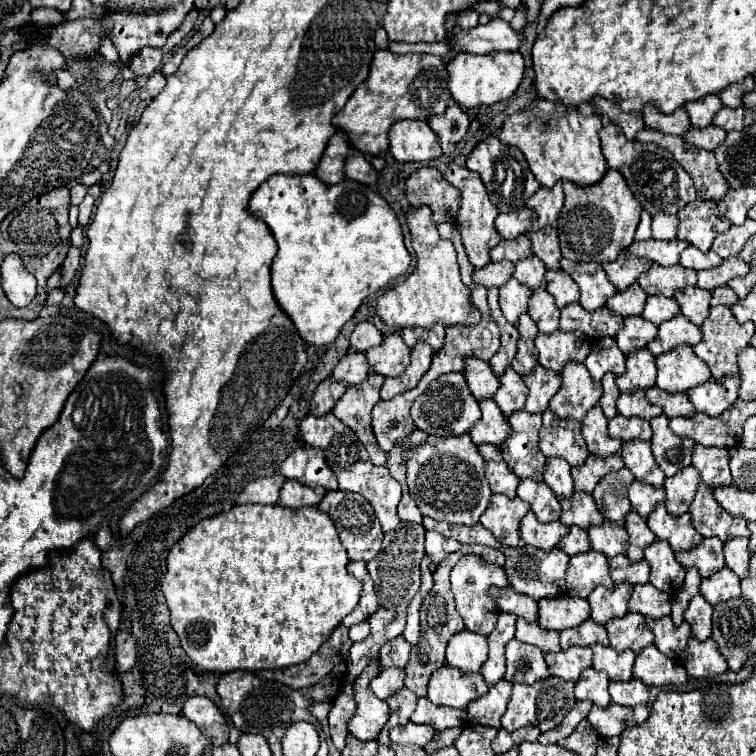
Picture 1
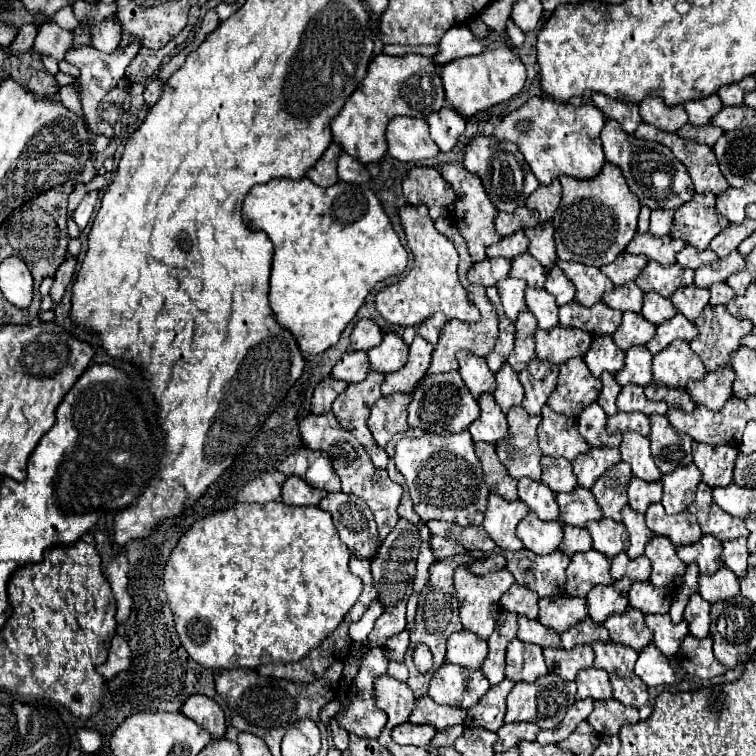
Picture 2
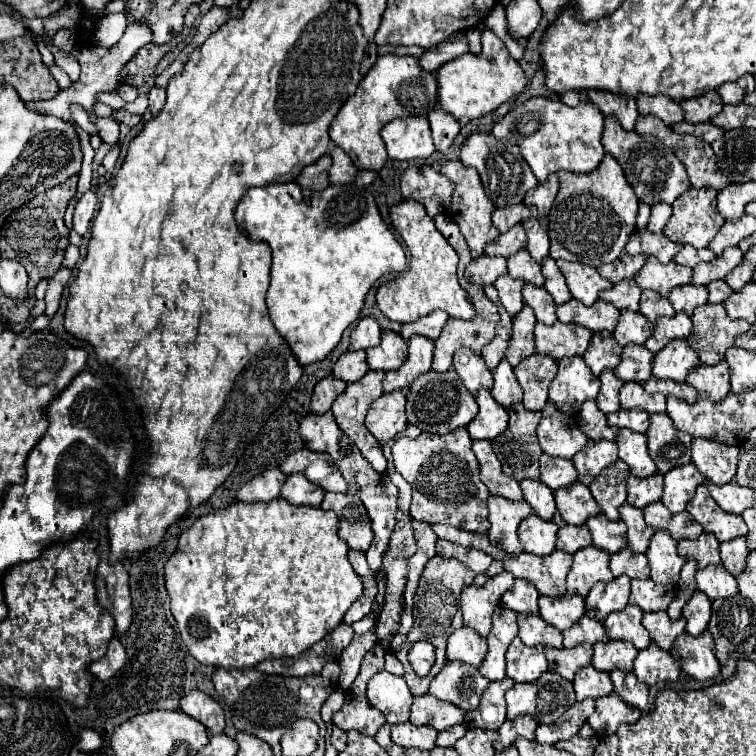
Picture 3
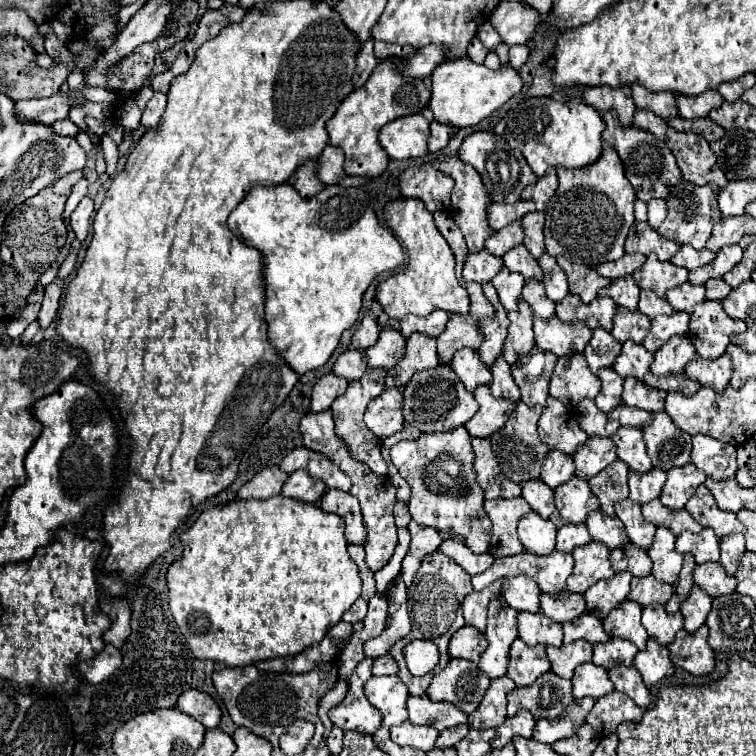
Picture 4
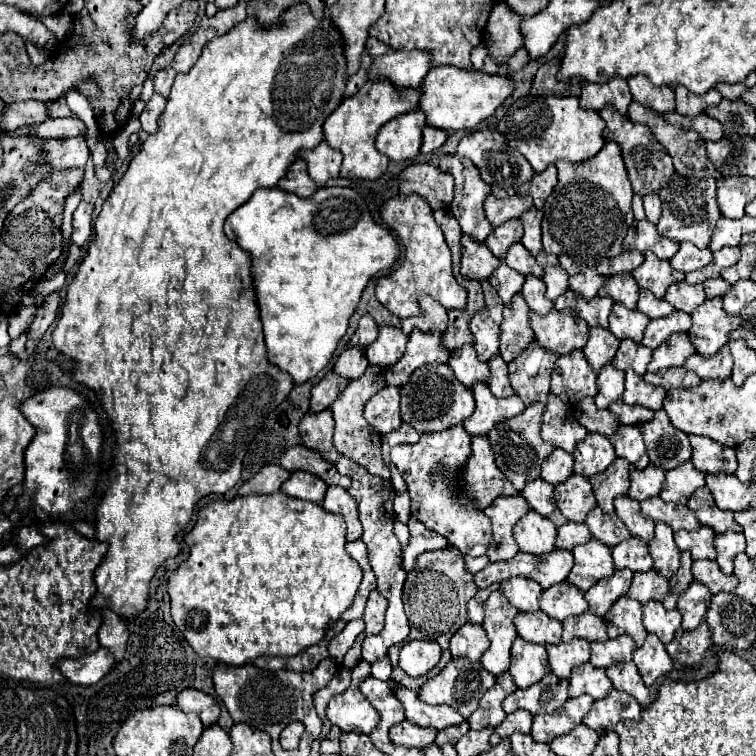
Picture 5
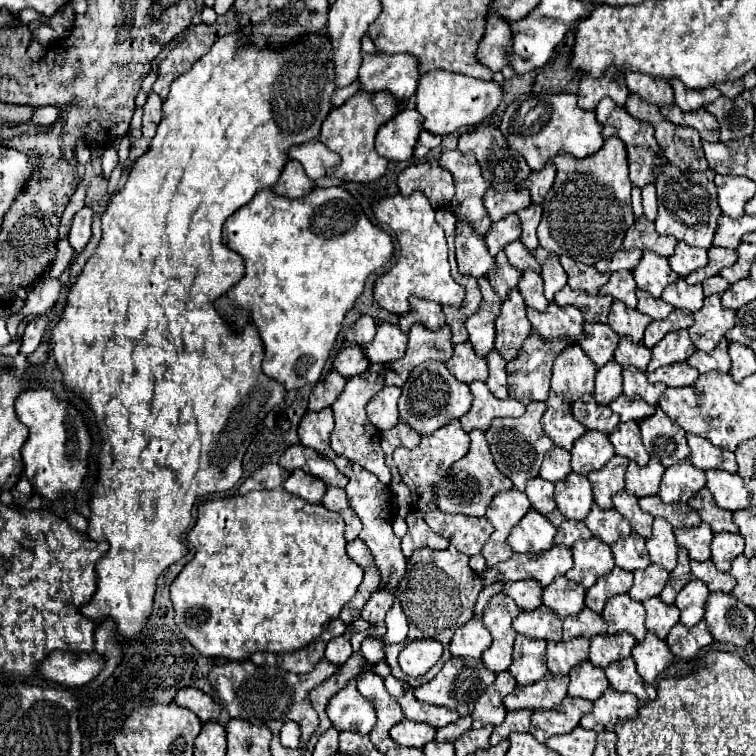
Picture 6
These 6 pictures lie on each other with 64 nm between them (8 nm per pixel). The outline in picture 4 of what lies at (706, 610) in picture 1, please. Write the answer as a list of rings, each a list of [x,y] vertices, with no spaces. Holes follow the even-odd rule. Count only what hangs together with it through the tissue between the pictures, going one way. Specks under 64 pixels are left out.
[[[694,584],[688,598],[680,606],[680,614],[684,616],[684,630],[696,632],[696,628],[700,628],[706,622],[710,604],[712,604],[712,596],[704,588]]]

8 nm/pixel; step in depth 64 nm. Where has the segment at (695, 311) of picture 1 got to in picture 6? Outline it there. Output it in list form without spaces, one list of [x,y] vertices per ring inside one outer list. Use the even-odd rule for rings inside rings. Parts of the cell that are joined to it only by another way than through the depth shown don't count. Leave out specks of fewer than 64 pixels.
[[[678,278],[676,282],[672,282],[664,292],[662,292],[662,300],[672,304],[674,308],[680,310],[690,310],[696,312],[702,302],[704,302],[704,294],[702,294],[702,284],[686,284],[684,278]]]

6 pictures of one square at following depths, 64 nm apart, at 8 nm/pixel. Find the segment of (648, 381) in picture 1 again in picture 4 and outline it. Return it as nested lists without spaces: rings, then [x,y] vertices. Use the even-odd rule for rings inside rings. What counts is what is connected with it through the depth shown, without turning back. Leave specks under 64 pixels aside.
[[[632,340],[624,342],[622,344],[622,352],[620,356],[616,358],[614,362],[614,370],[620,374],[620,376],[636,376],[636,378],[644,378],[644,374],[648,372],[650,368],[650,362],[654,360],[654,354],[648,352],[642,344],[636,344]]]

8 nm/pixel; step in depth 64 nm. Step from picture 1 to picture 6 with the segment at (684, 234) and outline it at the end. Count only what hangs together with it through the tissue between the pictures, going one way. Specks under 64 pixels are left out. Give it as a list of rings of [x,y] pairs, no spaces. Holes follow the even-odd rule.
[[[666,164],[662,172],[656,176],[658,190],[658,218],[656,232],[674,236],[676,240],[684,240],[688,246],[698,246],[708,250],[712,246],[712,236],[716,232],[716,220],[722,214],[716,198],[714,186],[714,170],[702,172],[684,172],[672,164]]]

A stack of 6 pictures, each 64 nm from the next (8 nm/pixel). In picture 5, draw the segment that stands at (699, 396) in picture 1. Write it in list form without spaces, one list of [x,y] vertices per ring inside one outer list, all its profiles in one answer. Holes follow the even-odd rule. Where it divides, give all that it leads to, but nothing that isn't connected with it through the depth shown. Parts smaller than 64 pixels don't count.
[[[724,344],[720,352],[714,356],[702,356],[694,354],[684,362],[684,368],[696,372],[702,380],[724,380],[732,374],[732,356],[728,346]]]

